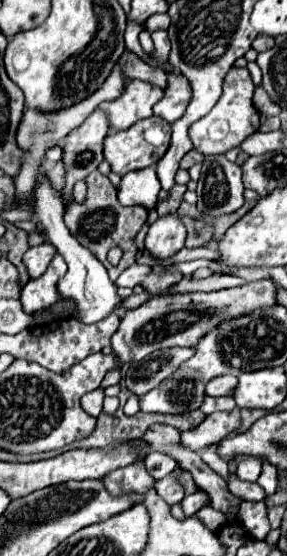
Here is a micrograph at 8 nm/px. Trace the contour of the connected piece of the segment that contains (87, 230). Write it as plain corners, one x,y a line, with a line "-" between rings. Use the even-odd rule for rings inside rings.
97,170
85,178
87,182
87,200
83,204
77,204
73,202
67,210
65,210
65,224
67,228
71,230
71,234
79,240
81,246
89,248
103,264
105,268
109,270
109,276
111,280
115,282
117,276
129,268
131,264
135,264
135,258
137,258
137,246
133,244
133,236
141,230
141,226
145,224
147,220
147,210
143,206
133,206
133,208
125,208
119,204
117,200
117,188
111,184
111,180
103,174
99,174
-
113,246
119,246
123,250
123,260
121,264
117,266
111,266
107,262
107,252
113,248

